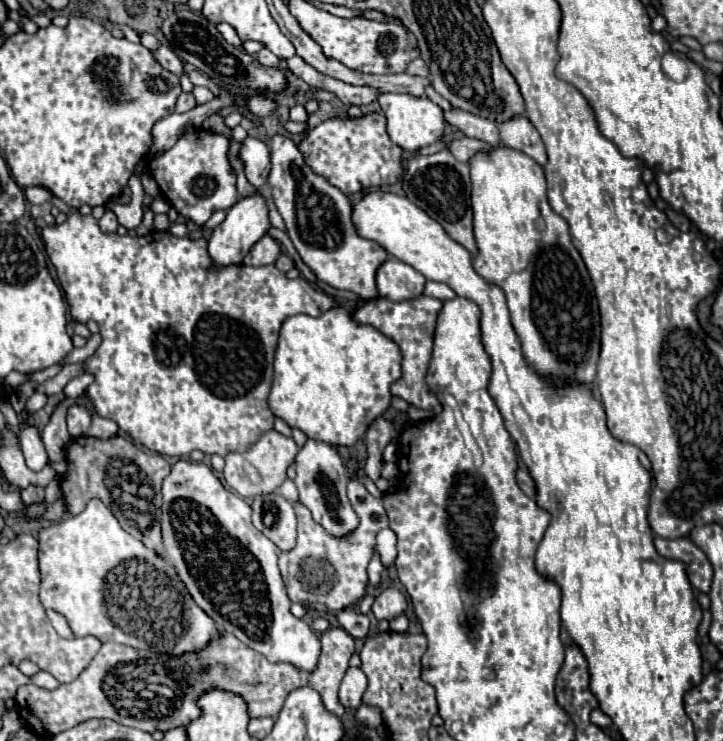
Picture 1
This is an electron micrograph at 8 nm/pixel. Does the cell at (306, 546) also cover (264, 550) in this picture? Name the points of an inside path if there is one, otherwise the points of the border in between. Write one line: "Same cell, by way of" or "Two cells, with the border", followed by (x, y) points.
Two cells, with the border (280, 552), (278, 558), (279, 569), (281, 572), (281, 577), (285, 582), (286, 590), (288, 591), (289, 597), (291, 598), (292, 602)

